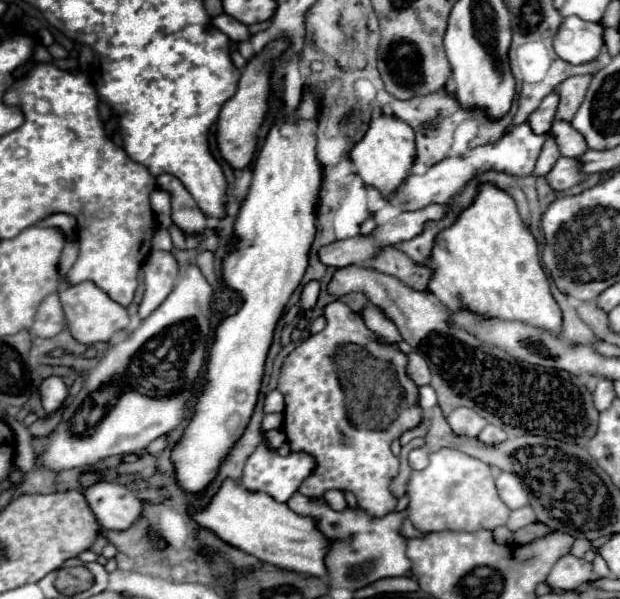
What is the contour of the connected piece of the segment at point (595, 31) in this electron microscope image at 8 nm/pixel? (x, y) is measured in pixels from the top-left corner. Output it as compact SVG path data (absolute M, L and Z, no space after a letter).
M566 17L554 37L554 51L570 65L590 63L600 55L602 31L604 25L600 23L588 23L580 17Z

